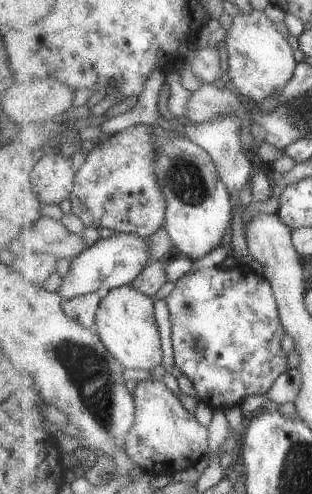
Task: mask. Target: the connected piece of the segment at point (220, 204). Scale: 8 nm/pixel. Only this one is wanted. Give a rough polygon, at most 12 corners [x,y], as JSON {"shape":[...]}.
{"shape":[[188,138],[157,149],[164,228],[192,261],[231,229],[216,161]]}

